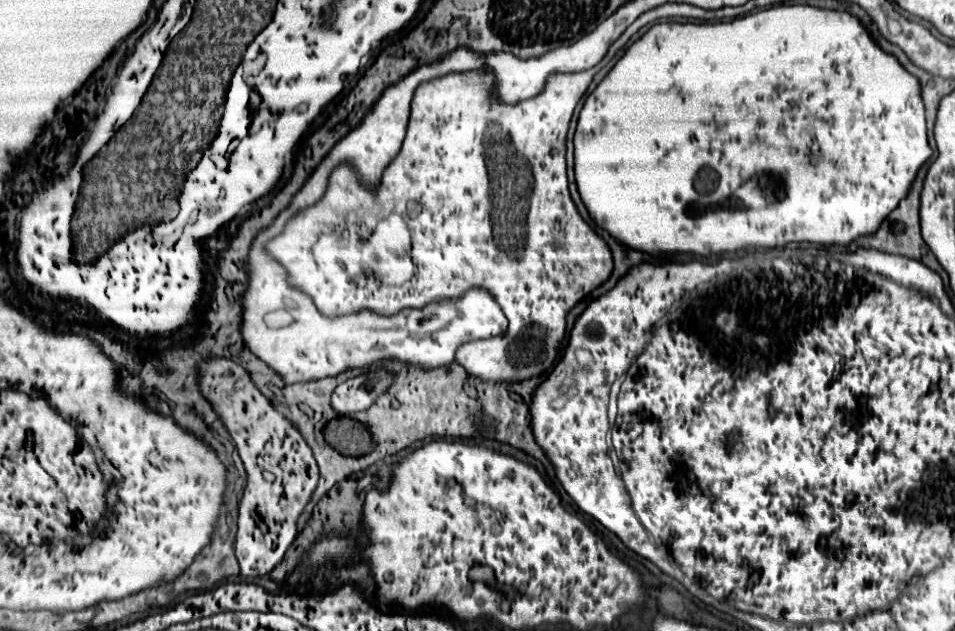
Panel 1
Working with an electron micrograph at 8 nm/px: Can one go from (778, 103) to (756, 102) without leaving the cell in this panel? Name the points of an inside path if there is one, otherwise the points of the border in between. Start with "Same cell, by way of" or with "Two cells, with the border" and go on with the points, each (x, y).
Same cell, by way of (767, 105)

